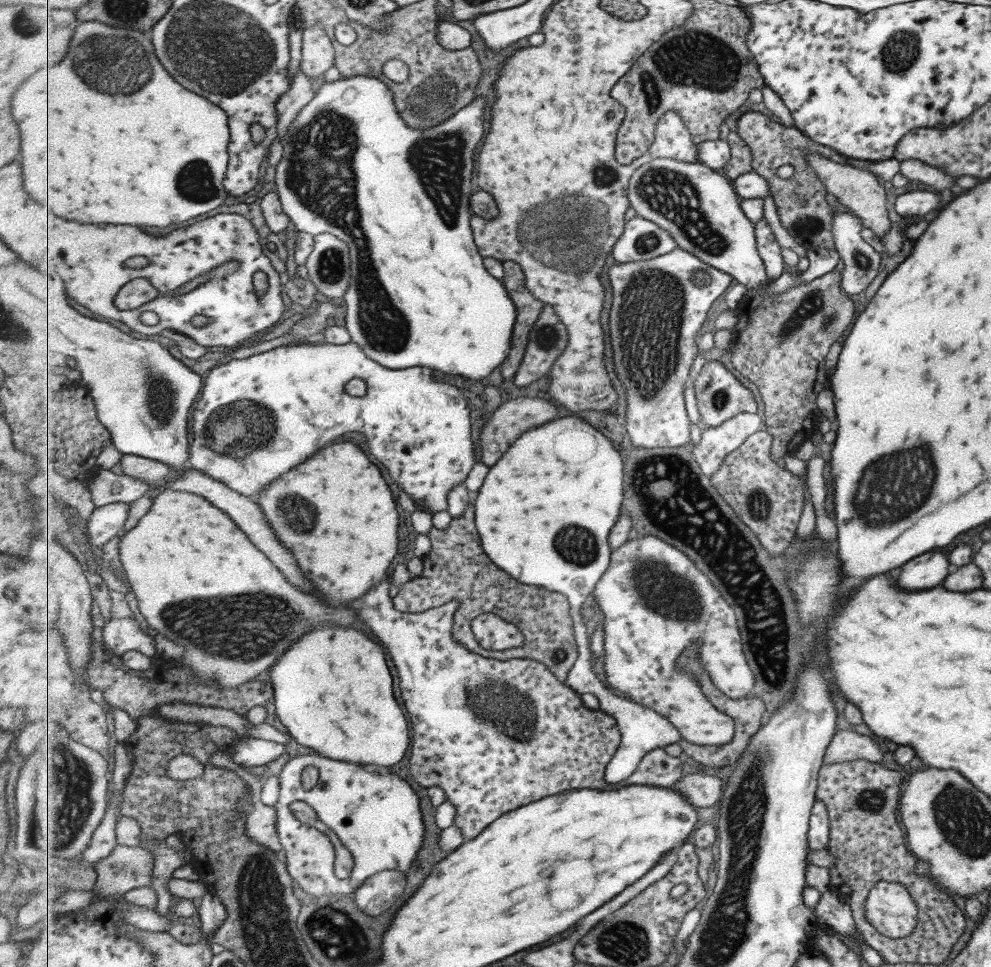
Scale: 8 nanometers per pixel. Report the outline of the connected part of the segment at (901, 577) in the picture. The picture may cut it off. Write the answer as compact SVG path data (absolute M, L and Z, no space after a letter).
M929 550L904 562L894 571L894 578L903 590L925 590L941 584L951 568L941 550Z

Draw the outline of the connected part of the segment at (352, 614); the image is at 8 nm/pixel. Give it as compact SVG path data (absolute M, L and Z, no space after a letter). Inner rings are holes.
M165 489L157 494L154 498L151 510L139 522L137 528L125 533L118 545L118 552L129 584L133 586L133 590L135 590L134 594L137 594L136 598L140 612L147 620L149 626L160 633L163 632L164 637L179 642L179 645L185 648L183 657L173 661L173 663L175 665L189 664L189 667L194 670L194 679L204 685L219 685L226 689L239 688L246 682L253 680L255 676L263 674L267 668L272 668L272 666L288 652L292 644L295 644L300 638L312 632L314 628L318 628L320 624L324 624L324 622L334 622L334 624L340 624L341 627L345 627L349 626L349 624L353 624L358 618L356 610L348 606L347 608L330 607L321 599L317 598L315 594L310 595L305 591L299 590L288 581L288 578L281 572L280 567L277 567L276 563L273 562L267 554L261 552L260 547L257 548L257 546L255 546L255 542L247 538L247 534L229 518L227 512L223 512L221 508L213 506L209 500L205 500L205 498L201 498L201 496L197 496L197 494L193 494L189 491Z

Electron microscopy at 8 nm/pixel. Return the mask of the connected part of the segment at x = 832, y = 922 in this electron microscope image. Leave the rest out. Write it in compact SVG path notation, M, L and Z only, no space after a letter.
M820 893L812 913L816 915L818 924L831 928L837 934L844 936L858 935L852 919L851 909L847 906L844 898L837 893Z

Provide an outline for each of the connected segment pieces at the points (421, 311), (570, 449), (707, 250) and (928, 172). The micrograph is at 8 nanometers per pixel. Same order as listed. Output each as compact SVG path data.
M359 75L353 78L341 77L333 82L324 82L314 97L298 112L296 119L288 126L280 138L282 159L277 164L275 190L279 193L283 210L289 215L295 227L314 237L324 233L336 235L349 244L352 252L352 277L350 287L343 302L346 305L346 327L355 341L369 358L376 359L389 369L403 370L415 367L431 368L448 375L460 375L472 380L489 376L497 367L503 366L512 352L513 333L516 332L517 307L512 295L501 279L485 267L484 257L480 254L474 238L471 220L471 197L474 195L473 170L475 170L475 148L485 136L485 96L477 97L475 102L456 112L447 121L428 129L409 126L397 108L395 91L381 79Z
M571 416L551 420L527 430L488 470L473 496L475 526L481 530L485 552L513 578L565 594L575 612L573 618L577 626L581 606L612 562L609 534L623 512L623 476L623 460L613 442L581 418Z
M657 158L635 171L628 197L639 216L671 230L679 248L734 276L736 282L751 289L771 281L758 250L756 224L745 214L733 181L720 170L703 163Z
M901 160L899 162L899 172L907 180L922 182L935 188L937 191L950 188L955 182L955 177L951 177L945 174L943 170L939 170L939 168L935 168L935 166L931 166L930 164L925 164L921 160Z

